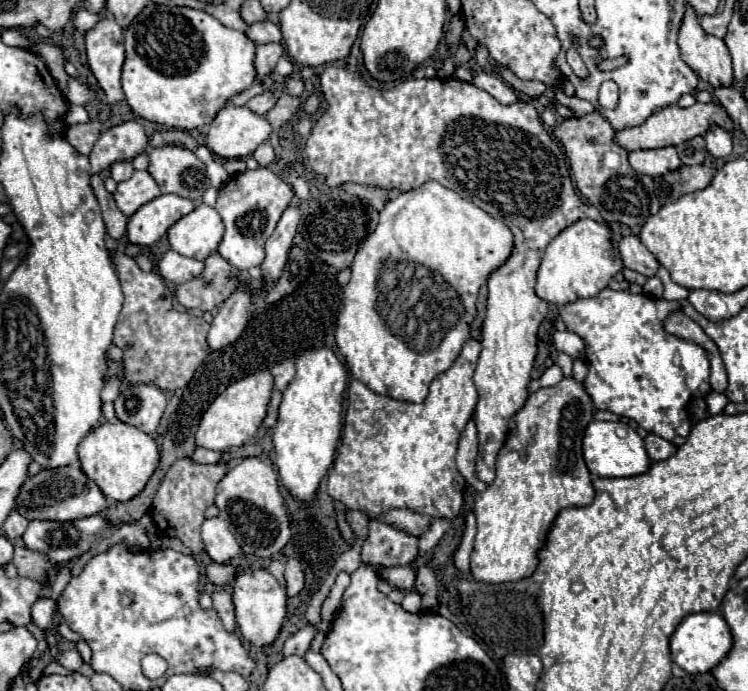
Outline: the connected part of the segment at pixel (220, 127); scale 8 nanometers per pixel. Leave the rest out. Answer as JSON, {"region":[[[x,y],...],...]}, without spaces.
{"region":[[[226,105],[208,127],[206,147],[222,159],[250,157],[268,141],[272,125],[248,107]]]}

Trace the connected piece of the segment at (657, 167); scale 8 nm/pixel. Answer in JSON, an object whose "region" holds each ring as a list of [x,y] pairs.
{"region":[[[674,147],[632,151],[632,153],[628,153],[628,159],[630,159],[630,165],[634,171],[650,175],[650,177],[666,175],[670,171],[676,171],[682,165]]]}

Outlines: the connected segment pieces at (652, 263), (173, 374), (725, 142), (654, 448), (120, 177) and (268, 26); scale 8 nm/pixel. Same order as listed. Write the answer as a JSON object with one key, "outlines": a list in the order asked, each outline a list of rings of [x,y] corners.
{"outlines":[[[[636,235],[622,237],[618,247],[620,247],[624,267],[628,267],[632,271],[638,271],[644,277],[654,277],[658,273],[660,265],[656,261],[656,257],[642,245],[640,237],[636,237]]],[[[116,253],[114,265],[124,293],[124,307],[114,331],[114,345],[124,351],[126,381],[132,385],[152,383],[166,391],[188,385],[198,365],[202,365],[202,361],[212,353],[206,345],[210,325],[200,317],[176,311],[172,307],[172,291],[168,289],[166,281],[158,277],[158,271],[144,273],[138,263],[124,253]]],[[[712,125],[704,139],[706,139],[706,149],[712,157],[718,159],[718,157],[728,157],[732,153],[732,137],[722,127]]],[[[648,435],[644,439],[644,443],[646,443],[646,451],[652,461],[666,461],[666,457],[672,457],[678,451],[674,443],[670,443],[658,435]]],[[[120,161],[120,163],[114,163],[114,165],[110,167],[110,175],[112,175],[112,179],[114,179],[116,183],[130,179],[132,173],[134,173],[134,167],[132,167],[130,161]]],[[[272,21],[252,23],[252,25],[250,25],[250,29],[246,31],[246,35],[248,35],[256,45],[282,41],[282,31],[280,31],[280,29],[278,29],[278,25],[276,25],[276,23],[272,23]]]]}

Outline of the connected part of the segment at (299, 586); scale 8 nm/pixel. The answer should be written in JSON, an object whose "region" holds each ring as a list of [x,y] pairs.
{"region":[[[288,559],[286,561],[286,573],[284,575],[286,575],[286,581],[288,581],[288,587],[286,587],[288,597],[294,597],[296,593],[300,593],[304,589],[306,575],[304,575],[302,563],[298,559]]]}

